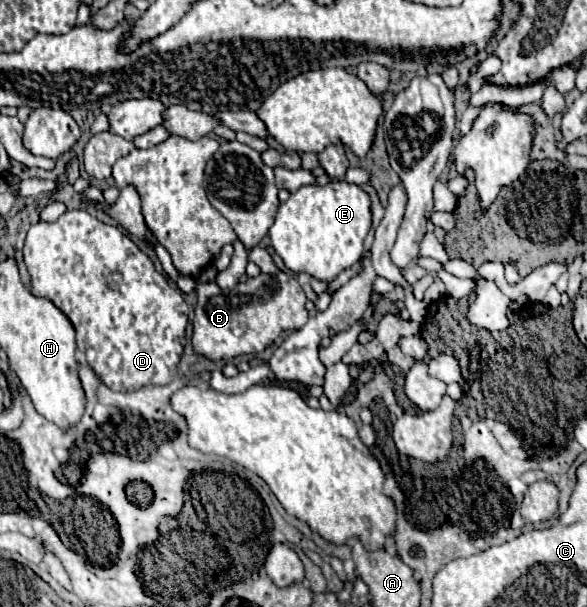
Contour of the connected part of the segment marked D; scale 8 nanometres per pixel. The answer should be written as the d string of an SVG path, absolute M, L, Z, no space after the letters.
M67 210L55 222L37 222L29 228L23 260L31 276L31 294L49 298L71 320L77 332L77 350L85 354L107 388L133 392L149 384L169 384L175 378L185 346L189 308L123 230L103 224L87 210Z

